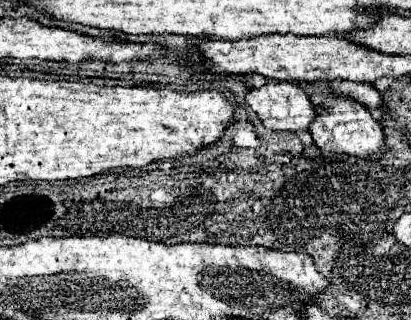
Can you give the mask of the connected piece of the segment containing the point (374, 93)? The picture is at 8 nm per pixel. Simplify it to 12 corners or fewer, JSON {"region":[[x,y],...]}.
{"region":[[330,82],[330,86],[364,104],[376,118],[388,108],[372,84]]}

